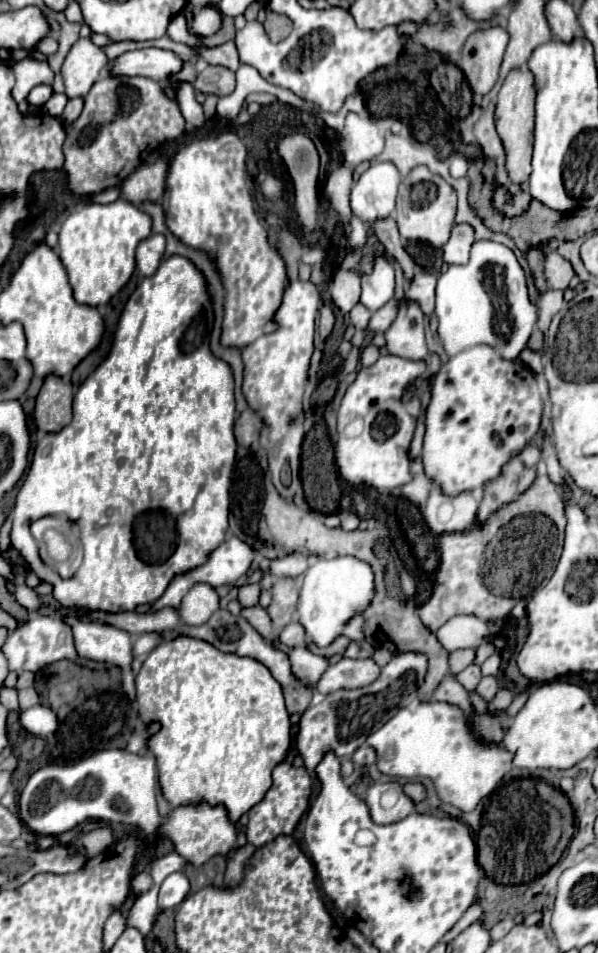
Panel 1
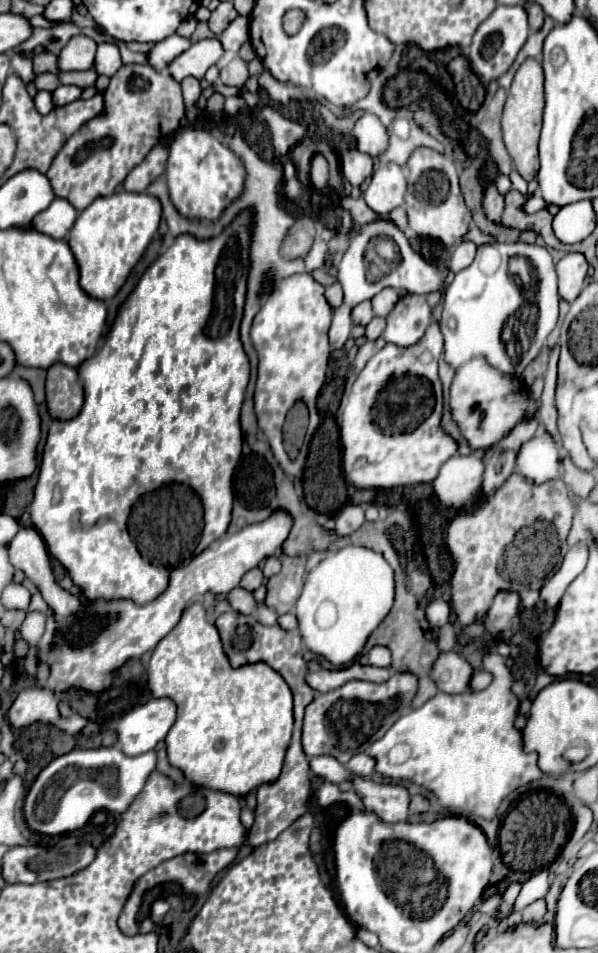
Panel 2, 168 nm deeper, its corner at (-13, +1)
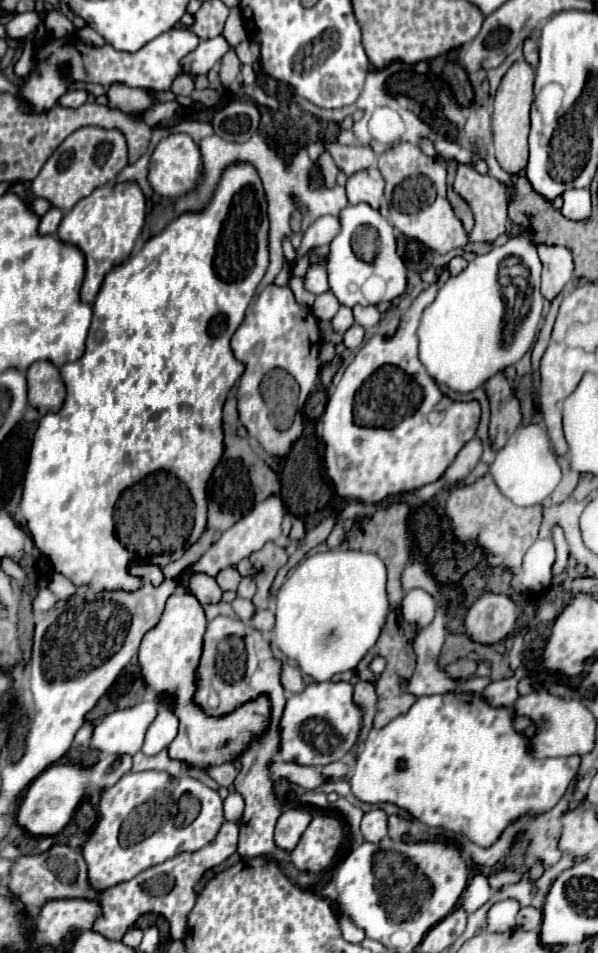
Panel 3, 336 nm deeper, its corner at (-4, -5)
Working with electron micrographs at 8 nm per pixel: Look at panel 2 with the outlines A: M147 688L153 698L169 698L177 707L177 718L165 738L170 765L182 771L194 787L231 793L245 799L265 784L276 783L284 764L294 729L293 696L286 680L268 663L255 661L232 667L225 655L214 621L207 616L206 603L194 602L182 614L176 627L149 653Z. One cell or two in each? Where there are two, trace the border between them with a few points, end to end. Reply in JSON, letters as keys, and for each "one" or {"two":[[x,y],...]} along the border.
{"A":"one"}

